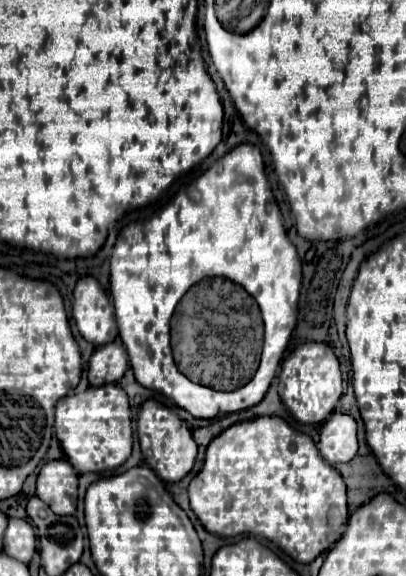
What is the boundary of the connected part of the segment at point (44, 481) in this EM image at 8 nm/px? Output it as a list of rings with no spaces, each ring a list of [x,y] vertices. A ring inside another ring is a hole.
[[[47,461],[37,477],[37,497],[59,515],[73,515],[77,509],[77,477],[69,461]]]

